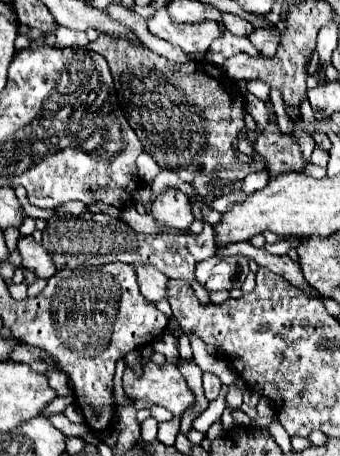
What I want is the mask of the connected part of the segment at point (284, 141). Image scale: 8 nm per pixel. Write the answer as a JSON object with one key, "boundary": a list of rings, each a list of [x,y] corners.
{"boundary":[[[267,102],[267,110],[269,110],[269,124],[261,130],[261,134],[253,142],[253,150],[263,156],[269,178],[287,172],[299,172],[307,164],[307,160],[303,158],[293,134],[281,132],[275,120],[271,118],[275,110],[269,102]]]}

